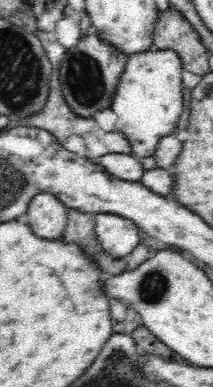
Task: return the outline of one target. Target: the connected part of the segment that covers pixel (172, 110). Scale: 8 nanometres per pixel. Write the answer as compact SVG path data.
M154 47L128 56L111 110L117 116L115 128L126 137L130 151L139 159L155 157L164 137L178 133L180 116L186 112L183 70L183 59L172 48Z

